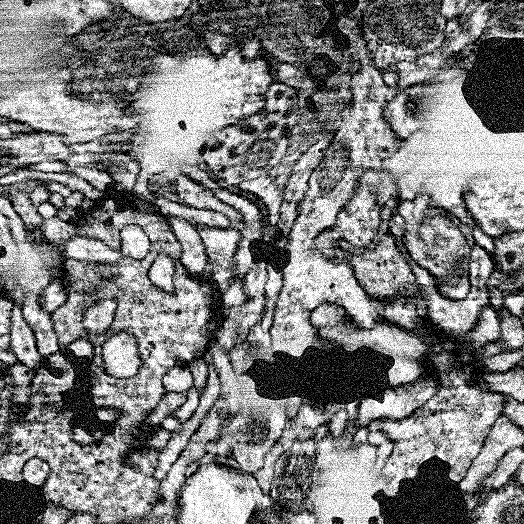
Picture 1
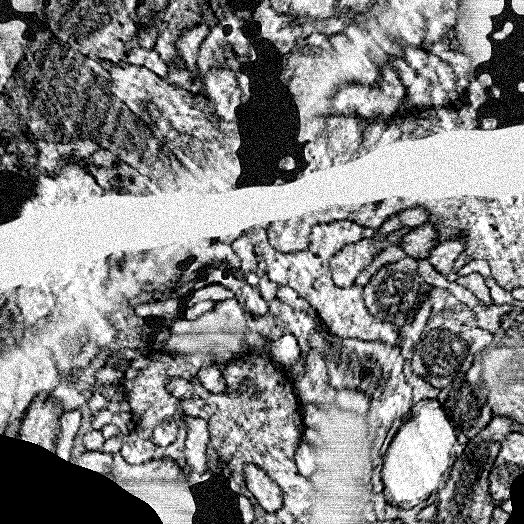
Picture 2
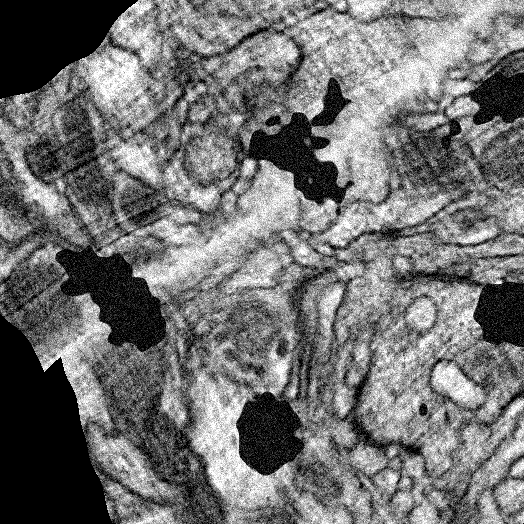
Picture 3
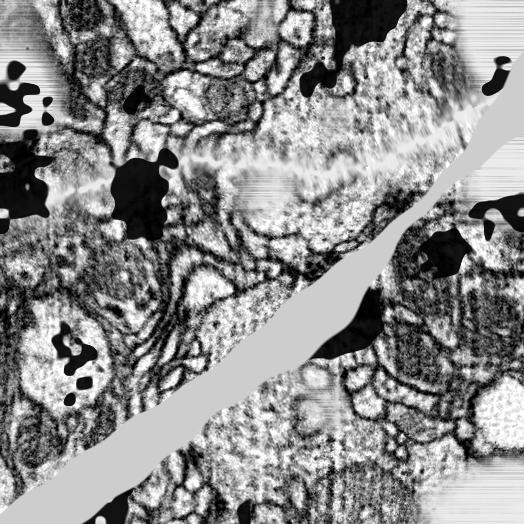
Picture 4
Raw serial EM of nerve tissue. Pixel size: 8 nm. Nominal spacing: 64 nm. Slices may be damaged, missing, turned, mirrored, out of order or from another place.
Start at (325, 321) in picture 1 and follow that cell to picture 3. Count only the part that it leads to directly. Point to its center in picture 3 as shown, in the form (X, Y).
(354, 71)

